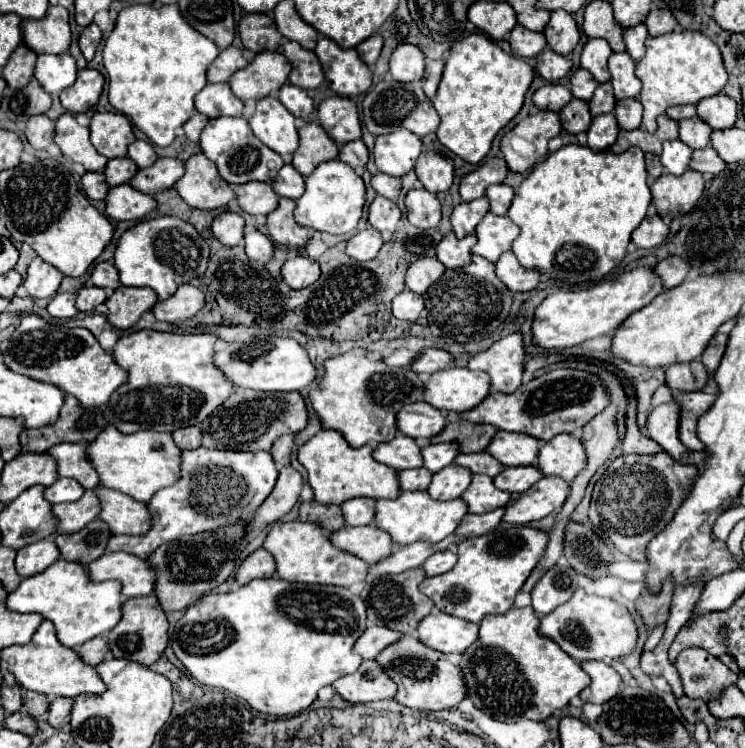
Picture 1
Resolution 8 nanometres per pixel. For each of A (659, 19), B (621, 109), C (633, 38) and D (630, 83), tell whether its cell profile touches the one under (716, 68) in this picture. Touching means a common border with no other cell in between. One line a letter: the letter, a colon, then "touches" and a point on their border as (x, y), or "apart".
A: touches (663, 34)
B: touches (642, 108)
C: touches (645, 49)
D: touches (638, 78)

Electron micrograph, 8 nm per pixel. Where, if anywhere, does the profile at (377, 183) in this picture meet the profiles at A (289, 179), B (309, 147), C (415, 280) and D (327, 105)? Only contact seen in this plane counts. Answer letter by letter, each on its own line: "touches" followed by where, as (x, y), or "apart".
A: apart
B: apart
C: apart
D: apart

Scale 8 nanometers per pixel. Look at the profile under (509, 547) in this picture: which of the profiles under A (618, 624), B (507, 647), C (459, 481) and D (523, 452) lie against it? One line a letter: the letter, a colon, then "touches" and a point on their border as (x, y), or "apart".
A: apart
B: touches (496, 614)
C: apart
D: apart

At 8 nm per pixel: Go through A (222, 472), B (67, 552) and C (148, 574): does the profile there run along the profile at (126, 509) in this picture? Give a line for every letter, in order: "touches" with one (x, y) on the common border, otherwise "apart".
A: touches (142, 533)
B: touches (107, 524)
C: apart

